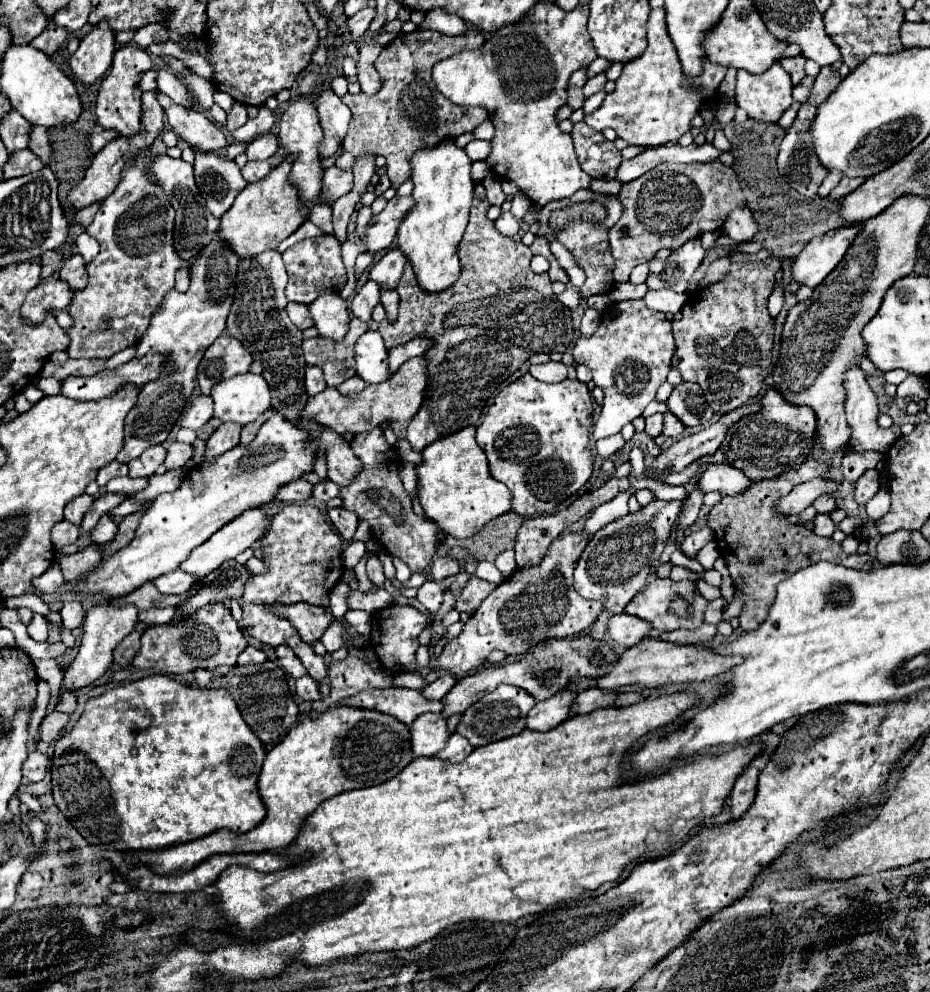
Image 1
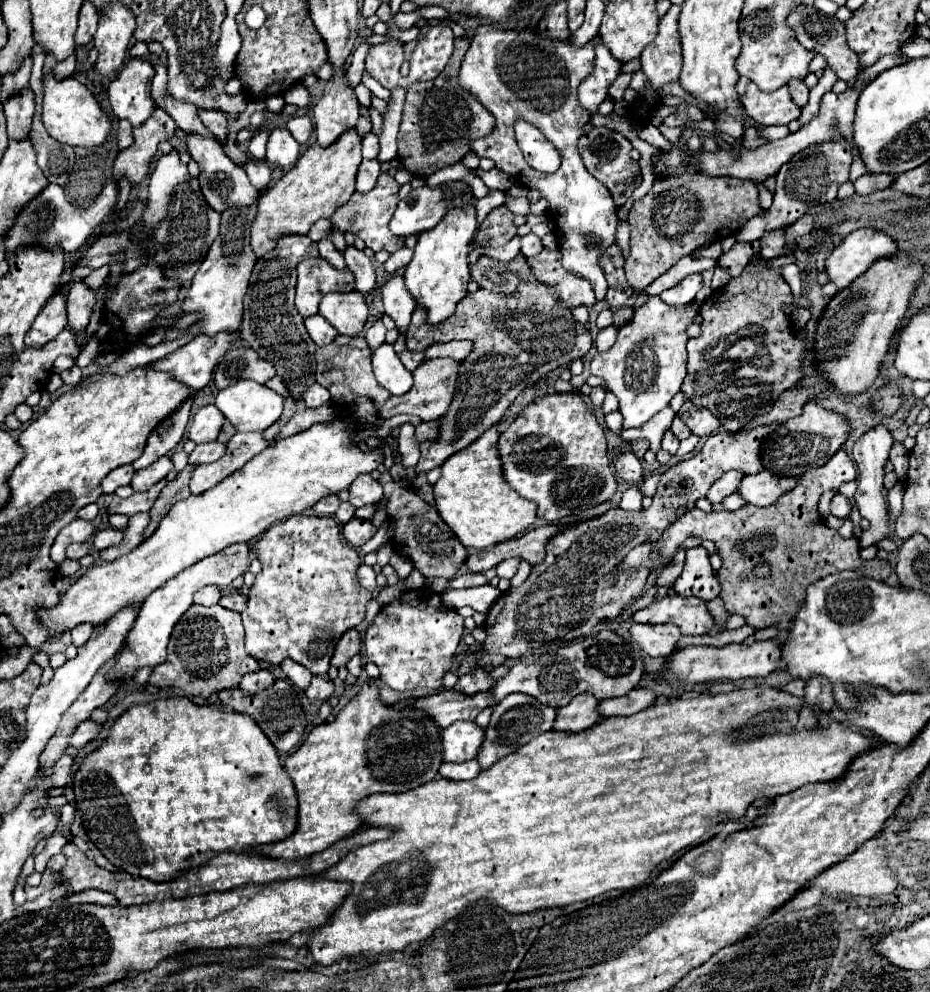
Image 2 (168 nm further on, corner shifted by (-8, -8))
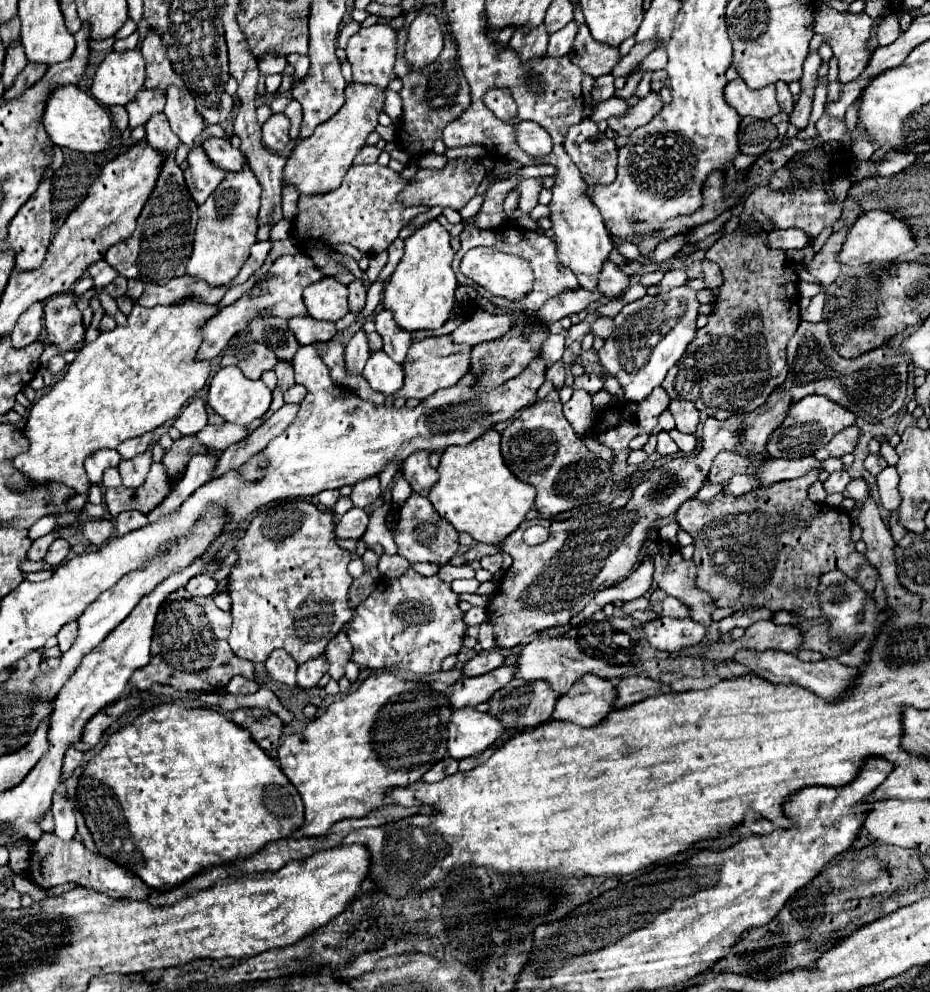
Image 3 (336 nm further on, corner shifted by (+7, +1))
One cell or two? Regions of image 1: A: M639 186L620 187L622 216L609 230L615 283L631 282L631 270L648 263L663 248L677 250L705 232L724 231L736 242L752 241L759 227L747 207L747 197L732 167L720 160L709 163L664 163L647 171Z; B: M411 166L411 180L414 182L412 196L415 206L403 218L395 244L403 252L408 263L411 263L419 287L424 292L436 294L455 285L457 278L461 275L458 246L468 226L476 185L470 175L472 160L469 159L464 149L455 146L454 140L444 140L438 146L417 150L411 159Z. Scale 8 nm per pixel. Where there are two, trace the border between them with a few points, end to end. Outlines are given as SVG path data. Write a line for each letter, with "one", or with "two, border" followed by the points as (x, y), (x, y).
A: two, border (746, 207), (734, 209), (725, 218), (721, 229)
B: one

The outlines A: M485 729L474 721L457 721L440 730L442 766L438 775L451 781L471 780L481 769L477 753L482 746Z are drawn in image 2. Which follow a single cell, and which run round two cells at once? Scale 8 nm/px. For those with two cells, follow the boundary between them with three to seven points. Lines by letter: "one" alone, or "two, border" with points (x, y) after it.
A: two, border (475, 759), (459, 762), (444, 762)

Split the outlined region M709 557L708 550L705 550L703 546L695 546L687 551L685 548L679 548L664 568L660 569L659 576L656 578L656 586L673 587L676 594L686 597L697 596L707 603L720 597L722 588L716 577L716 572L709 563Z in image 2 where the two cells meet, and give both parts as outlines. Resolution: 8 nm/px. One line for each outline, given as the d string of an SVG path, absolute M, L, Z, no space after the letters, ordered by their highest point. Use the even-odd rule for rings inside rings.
M695 546L686 551L683 571L673 586L676 594L697 596L707 603L720 597L722 588L709 563L709 557L708 550L703 546Z
M679 548L673 554L673 557L669 559L664 568L660 569L659 576L656 578L656 586L659 587L673 587L675 580L681 575L683 571L684 562L686 560L685 548Z

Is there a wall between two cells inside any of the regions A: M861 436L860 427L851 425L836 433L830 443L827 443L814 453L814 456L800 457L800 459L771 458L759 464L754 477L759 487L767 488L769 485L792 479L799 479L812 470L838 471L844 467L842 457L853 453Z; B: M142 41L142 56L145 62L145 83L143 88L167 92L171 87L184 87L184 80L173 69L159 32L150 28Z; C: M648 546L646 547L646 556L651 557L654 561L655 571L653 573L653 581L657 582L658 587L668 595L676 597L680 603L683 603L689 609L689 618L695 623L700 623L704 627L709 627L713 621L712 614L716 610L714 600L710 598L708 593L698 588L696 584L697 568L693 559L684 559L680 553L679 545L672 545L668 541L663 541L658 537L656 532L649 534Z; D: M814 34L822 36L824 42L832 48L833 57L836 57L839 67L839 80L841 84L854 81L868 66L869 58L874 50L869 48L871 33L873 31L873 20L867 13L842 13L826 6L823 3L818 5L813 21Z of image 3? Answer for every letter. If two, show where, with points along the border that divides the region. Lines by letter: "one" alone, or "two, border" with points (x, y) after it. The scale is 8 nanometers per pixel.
A: two, border (814, 456), (822, 461), (831, 456), (841, 458)
B: one
C: one
D: one

